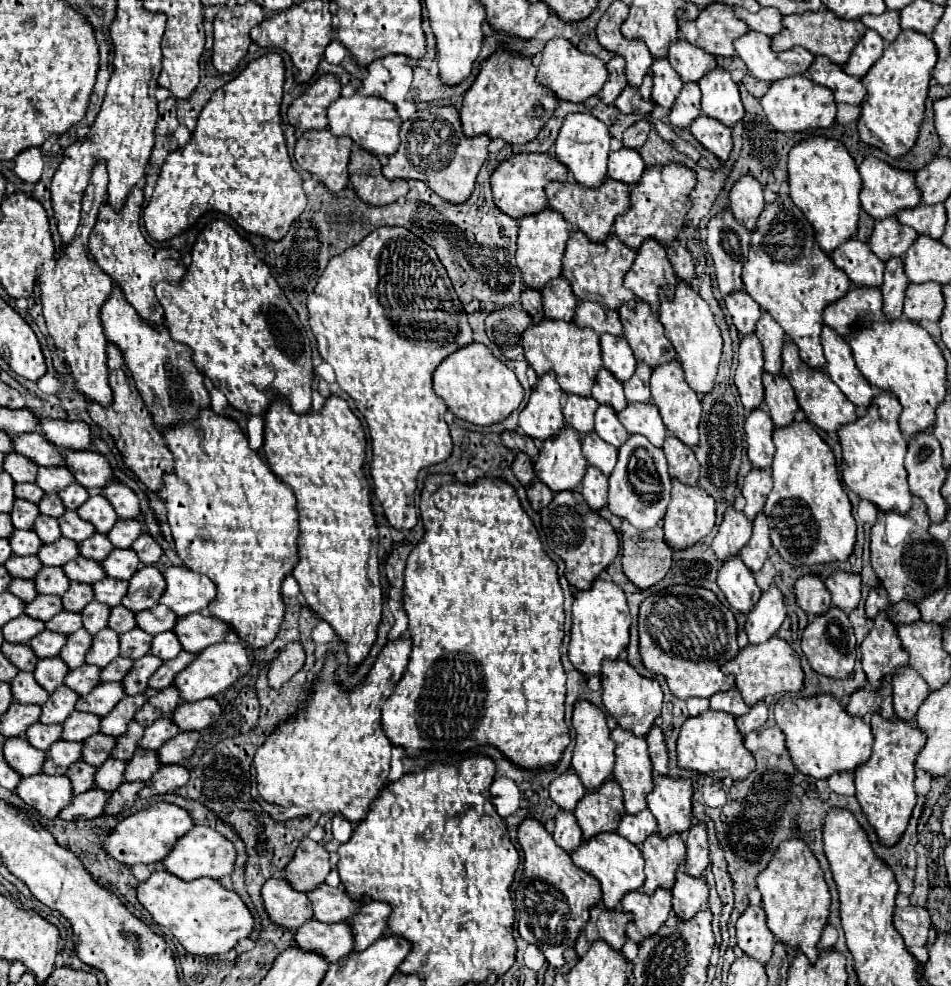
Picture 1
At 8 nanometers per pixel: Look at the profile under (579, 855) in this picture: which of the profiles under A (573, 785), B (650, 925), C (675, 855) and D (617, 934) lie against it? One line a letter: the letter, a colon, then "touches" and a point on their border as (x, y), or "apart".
A: apart
B: touches (628, 892)
C: touches (644, 865)
D: touches (609, 907)

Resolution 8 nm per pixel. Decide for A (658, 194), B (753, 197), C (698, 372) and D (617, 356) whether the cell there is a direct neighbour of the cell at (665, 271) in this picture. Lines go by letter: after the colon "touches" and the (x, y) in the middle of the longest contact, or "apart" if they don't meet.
A: touches (654, 239)
B: apart
C: touches (673, 289)
D: apart

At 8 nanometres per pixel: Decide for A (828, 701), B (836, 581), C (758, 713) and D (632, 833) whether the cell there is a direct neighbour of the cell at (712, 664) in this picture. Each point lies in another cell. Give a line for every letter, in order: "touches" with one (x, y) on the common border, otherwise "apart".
A: apart
B: apart
C: apart
D: apart

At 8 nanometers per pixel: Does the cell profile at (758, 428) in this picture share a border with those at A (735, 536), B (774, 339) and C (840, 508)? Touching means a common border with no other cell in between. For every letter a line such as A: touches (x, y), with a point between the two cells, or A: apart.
A: apart
B: apart
C: touches (774, 448)

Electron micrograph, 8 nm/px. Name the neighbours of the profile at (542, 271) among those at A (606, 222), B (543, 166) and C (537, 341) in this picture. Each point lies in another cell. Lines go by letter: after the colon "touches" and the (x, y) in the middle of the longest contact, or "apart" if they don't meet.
A: touches (562, 215)
B: touches (532, 213)
C: apart

